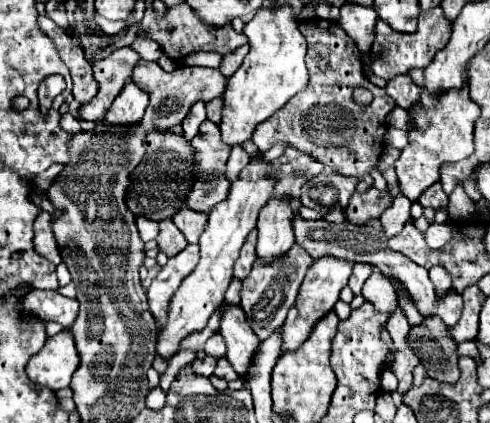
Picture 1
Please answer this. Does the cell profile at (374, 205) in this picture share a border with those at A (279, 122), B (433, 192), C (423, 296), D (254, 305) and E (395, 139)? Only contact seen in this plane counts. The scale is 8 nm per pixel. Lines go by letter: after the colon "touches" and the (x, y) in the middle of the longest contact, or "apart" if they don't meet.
A: touches (365, 190)
B: apart
C: touches (356, 223)
D: apart
E: apart

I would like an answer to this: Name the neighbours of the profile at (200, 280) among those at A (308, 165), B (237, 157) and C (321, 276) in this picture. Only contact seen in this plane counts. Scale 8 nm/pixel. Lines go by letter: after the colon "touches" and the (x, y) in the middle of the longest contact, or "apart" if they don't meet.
A: touches (273, 175)
B: touches (241, 170)
C: apart

